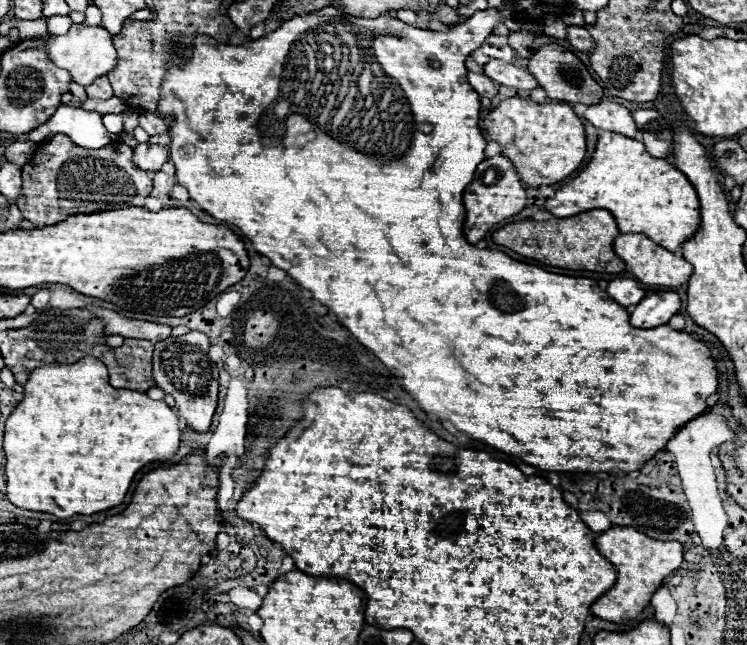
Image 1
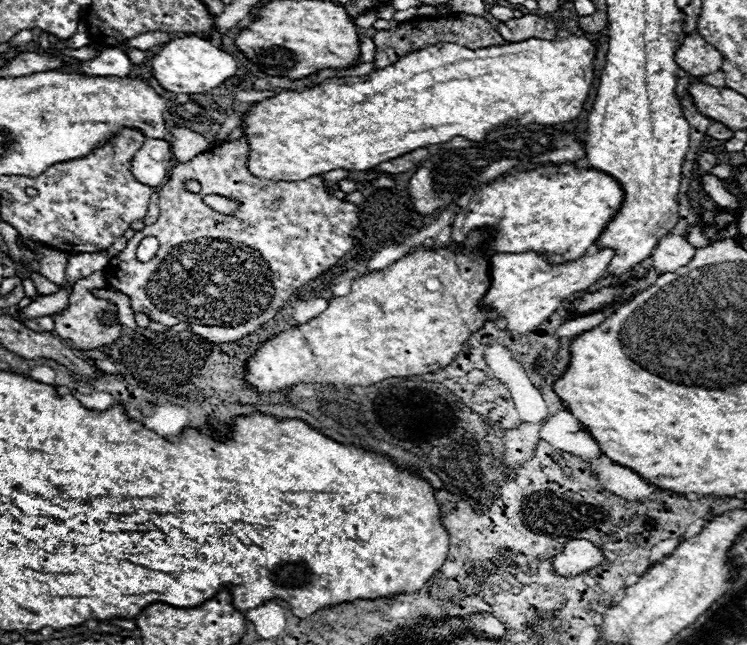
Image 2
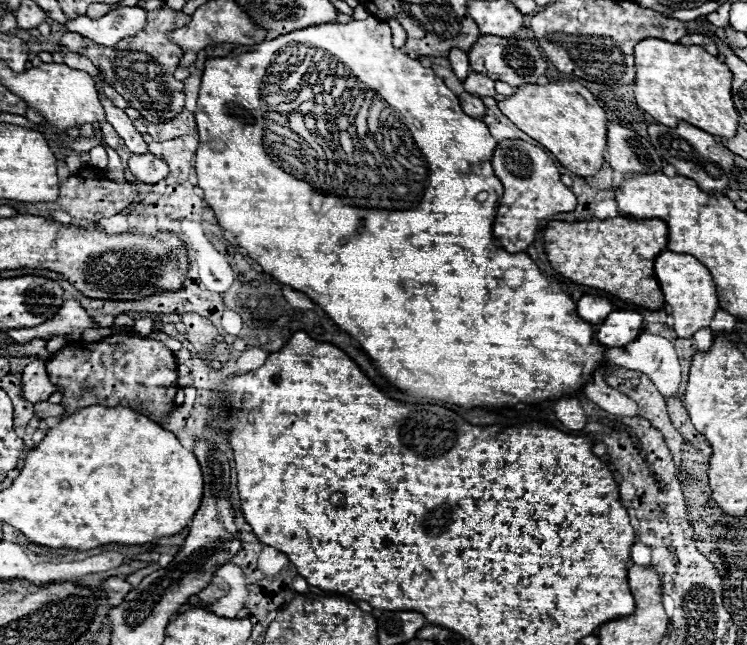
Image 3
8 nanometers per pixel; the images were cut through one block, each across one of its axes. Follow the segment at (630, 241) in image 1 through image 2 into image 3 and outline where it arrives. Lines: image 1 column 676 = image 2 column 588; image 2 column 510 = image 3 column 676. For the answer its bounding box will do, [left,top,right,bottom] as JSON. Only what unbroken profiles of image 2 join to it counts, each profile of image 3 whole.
[654,250,718,338]

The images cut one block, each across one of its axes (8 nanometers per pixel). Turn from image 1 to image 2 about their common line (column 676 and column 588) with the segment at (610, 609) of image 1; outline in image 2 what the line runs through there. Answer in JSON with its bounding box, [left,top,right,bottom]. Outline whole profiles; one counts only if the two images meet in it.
[552,540,602,576]

